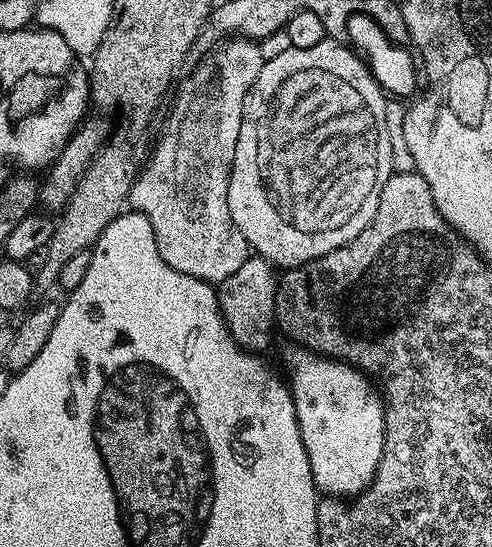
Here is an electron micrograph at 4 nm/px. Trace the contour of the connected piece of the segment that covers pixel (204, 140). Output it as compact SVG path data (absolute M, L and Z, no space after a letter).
M241 36L223 41L203 57L201 64L191 69L187 82L180 87L179 98L163 125L163 134L155 150L152 153L150 150L145 164L138 170L131 188L130 208L136 213L144 213L149 219L161 259L165 259L173 271L193 275L193 279L208 281L213 286L229 279L229 275L233 275L233 271L237 271L249 256L245 235L237 231L237 223L233 223L233 215L229 215L227 192L233 155L237 151L237 135L241 135L243 104L263 62L258 44Z

